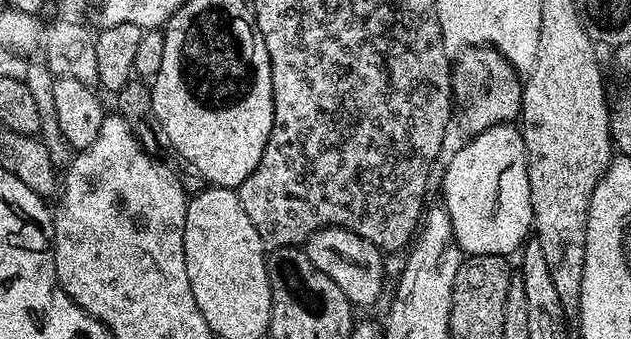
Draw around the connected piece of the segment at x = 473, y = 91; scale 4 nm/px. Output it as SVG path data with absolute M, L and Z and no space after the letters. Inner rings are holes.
M476 45L465 47L454 56L451 69L451 94L454 106L457 108L457 115L463 118L463 127L467 133L478 133L496 127L499 123L511 123L520 118L523 110L523 83L518 79L516 68L506 56L501 54L494 46Z

